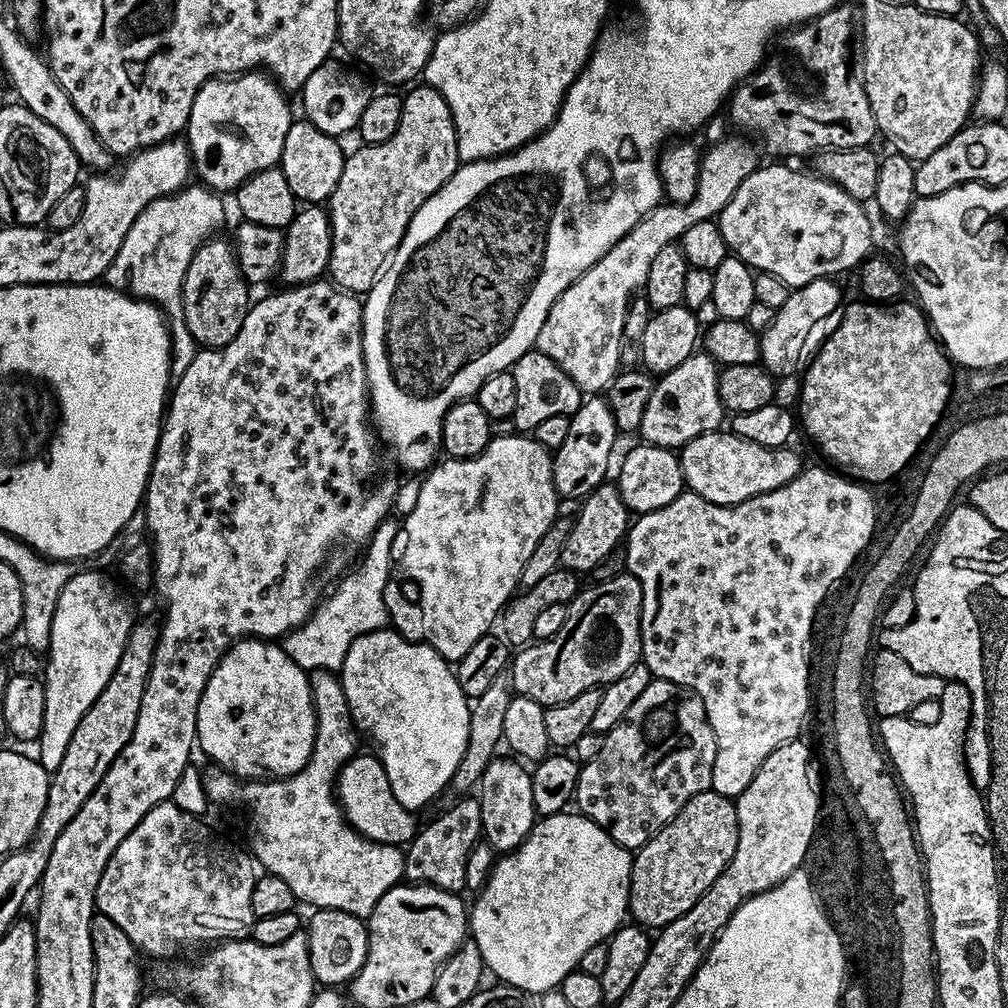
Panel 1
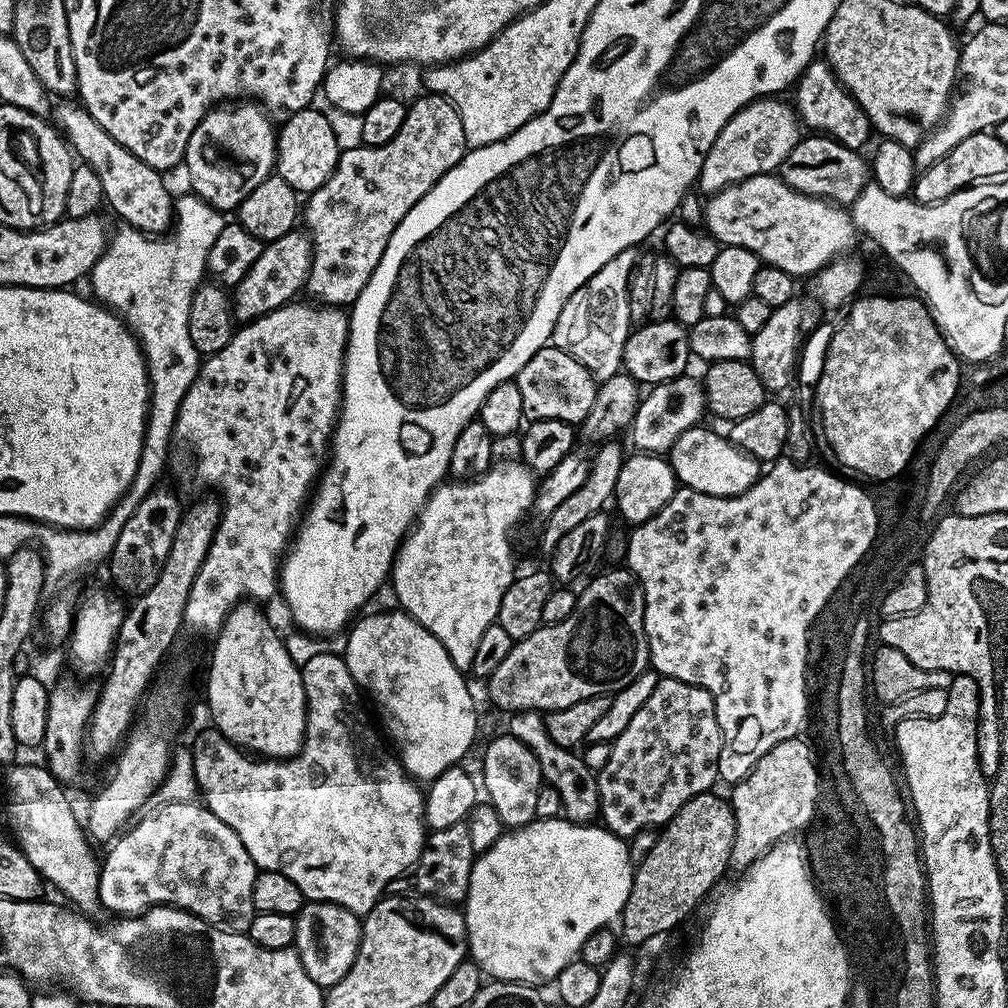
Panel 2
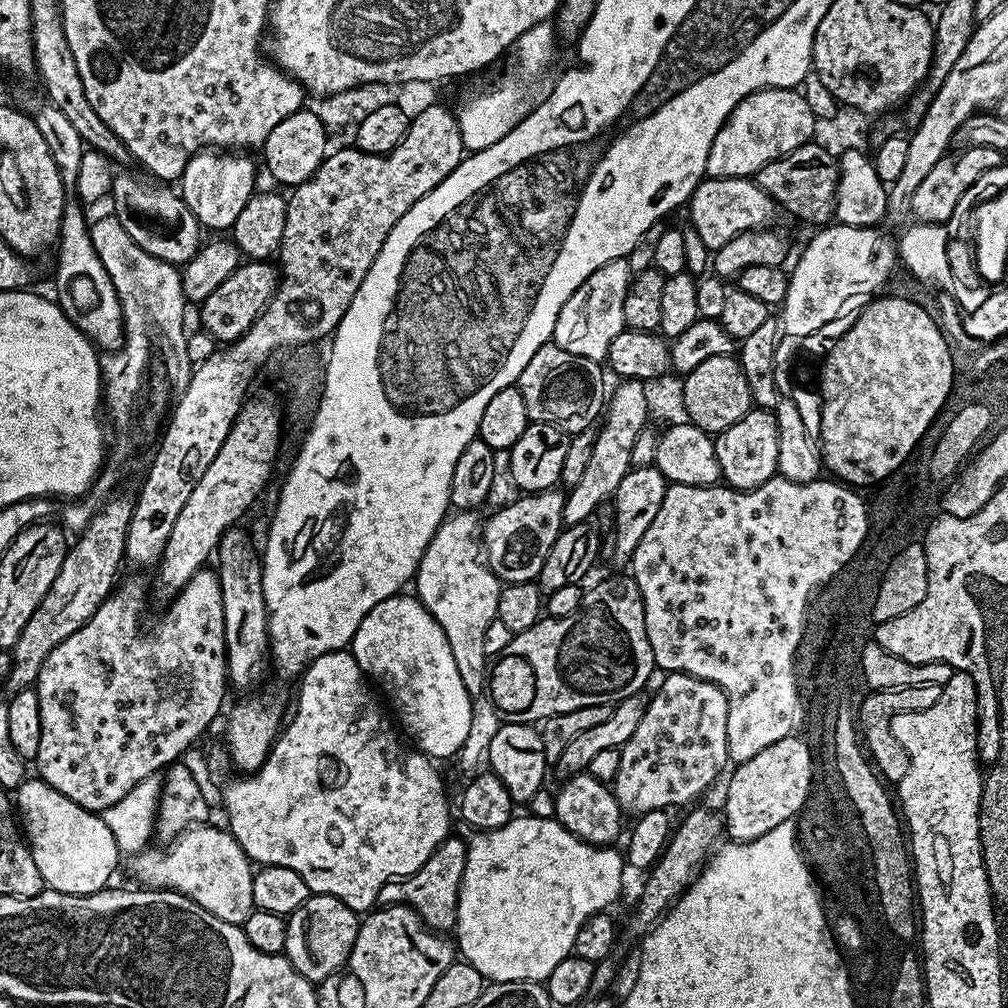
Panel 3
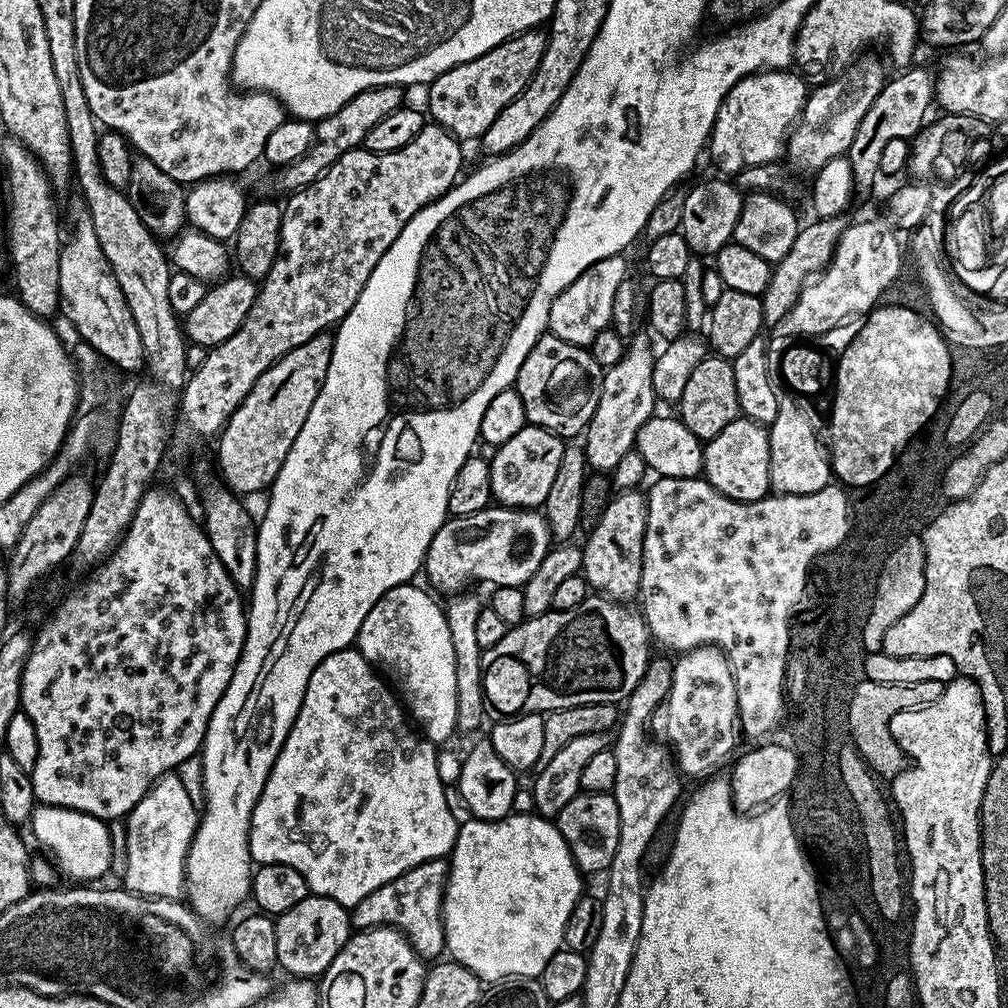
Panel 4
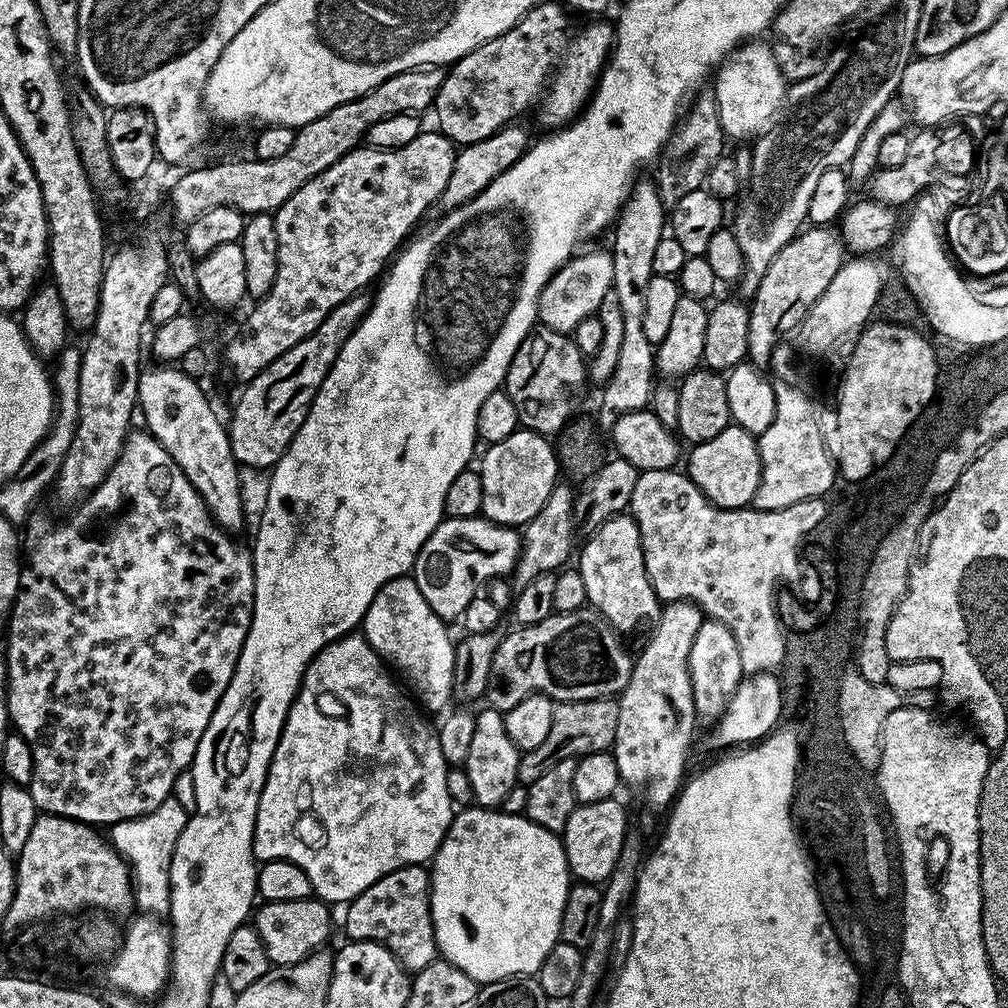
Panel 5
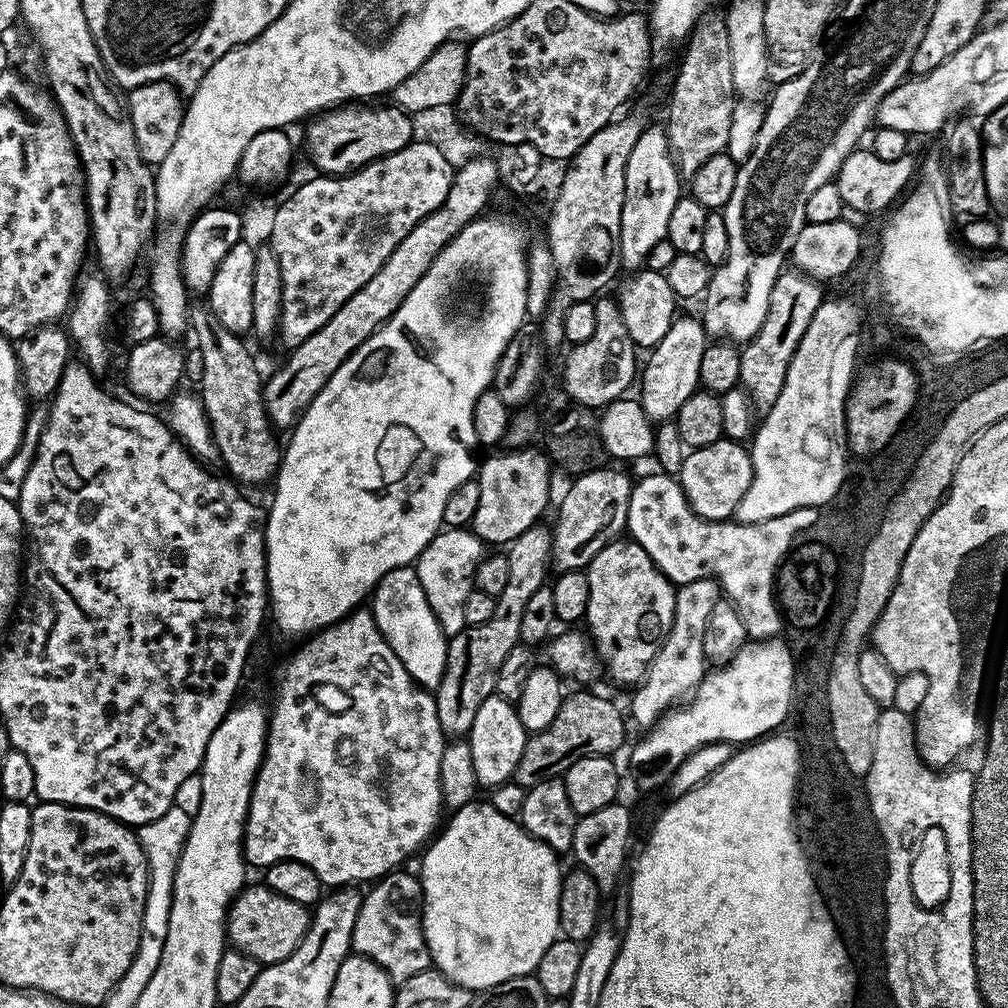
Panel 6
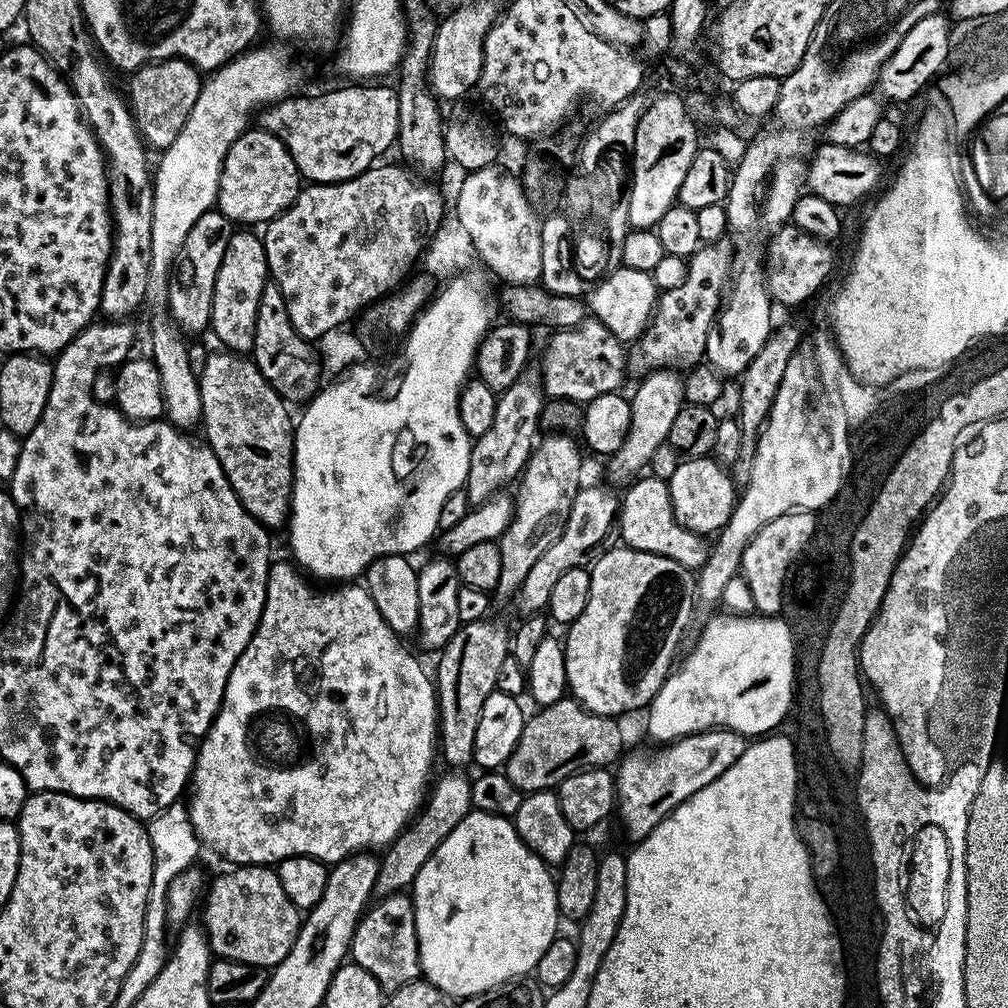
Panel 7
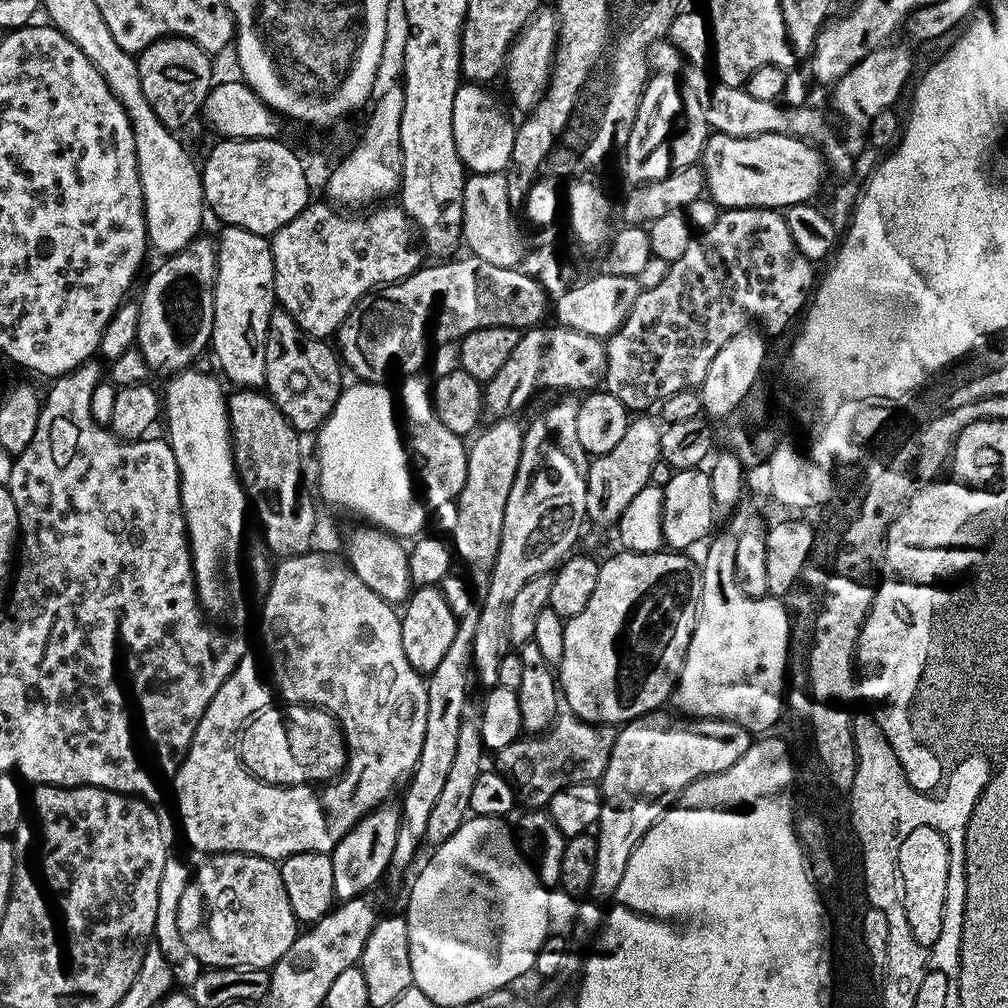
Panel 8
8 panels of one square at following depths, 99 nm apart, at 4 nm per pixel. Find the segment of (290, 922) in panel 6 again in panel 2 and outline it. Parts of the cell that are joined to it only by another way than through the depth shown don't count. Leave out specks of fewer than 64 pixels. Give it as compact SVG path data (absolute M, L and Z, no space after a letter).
M325 900L304 903L296 913L295 949L306 974L321 990L327 990L346 978L346 970L354 966L360 945L361 917Z

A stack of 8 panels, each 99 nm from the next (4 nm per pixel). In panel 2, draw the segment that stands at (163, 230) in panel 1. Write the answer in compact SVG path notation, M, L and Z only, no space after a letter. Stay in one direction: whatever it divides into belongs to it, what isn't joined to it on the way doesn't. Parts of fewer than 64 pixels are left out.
M187 195L175 201L174 223L167 234L140 232L121 223L120 229L109 235L102 258L98 258L90 273L93 297L108 302L112 292L128 292L117 298L114 308L125 317L136 316L134 335L140 341L140 351L148 366L148 426L144 430L140 468L130 489L136 498L157 487L159 480L156 479L168 460L168 447L174 444L182 398L186 398L186 390L190 390L194 378L200 373L202 357L190 340L191 300L205 279L210 246L218 242L218 234L222 234L226 223L225 213L210 207L198 195Z

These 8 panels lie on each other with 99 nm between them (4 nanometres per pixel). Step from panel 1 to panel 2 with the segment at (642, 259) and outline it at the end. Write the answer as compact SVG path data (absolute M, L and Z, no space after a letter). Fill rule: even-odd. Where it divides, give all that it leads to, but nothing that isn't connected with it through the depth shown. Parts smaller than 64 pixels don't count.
M780 98L753 100L738 114L734 114L734 118L730 118L730 122L722 126L722 134L714 138L702 162L699 191L704 194L720 192L731 184L748 180L751 176L775 173L800 139L802 125L791 103L783 104ZM636 248L622 250L598 274L594 274L581 288L574 290L558 314L558 322L552 331L551 343L561 348L570 358L582 362L596 381L610 378L621 371L624 363L624 347L632 319L628 305L628 283L638 263Z

